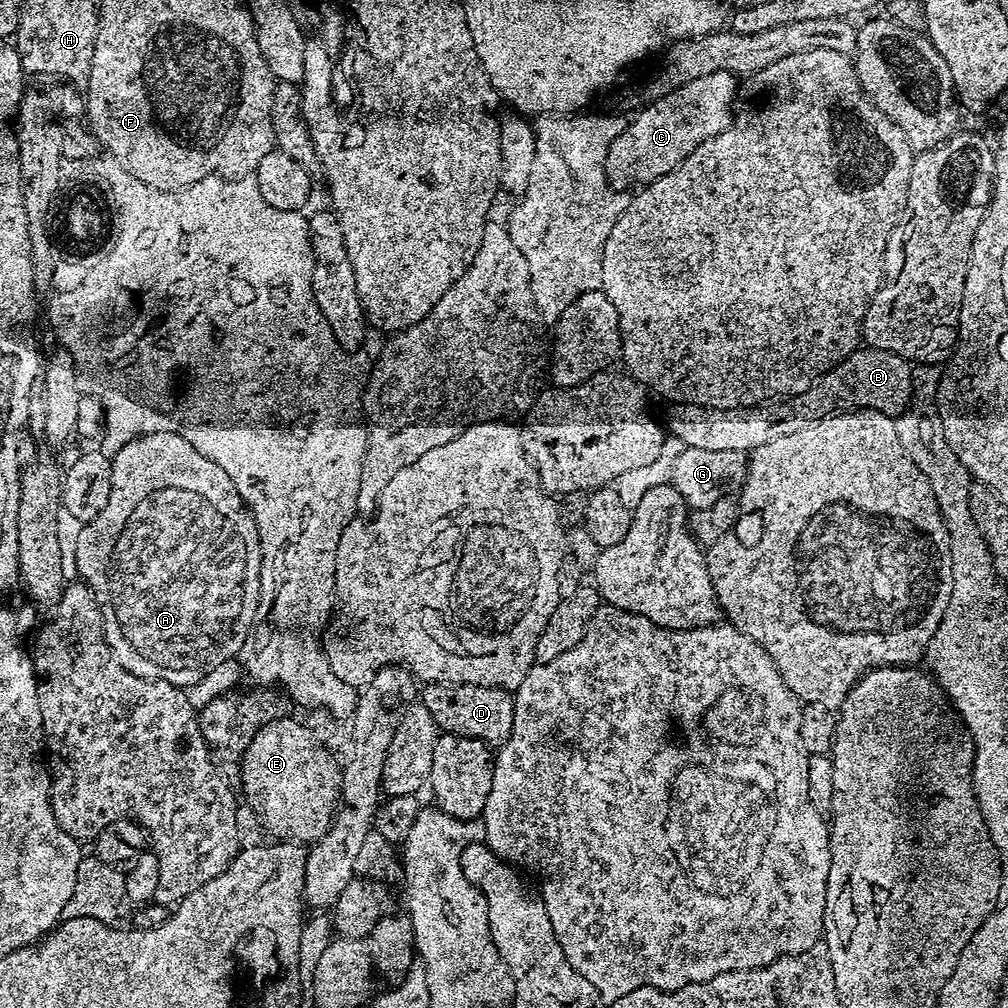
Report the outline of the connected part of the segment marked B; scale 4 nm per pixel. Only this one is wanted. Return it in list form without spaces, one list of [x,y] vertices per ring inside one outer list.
[[[867,346],[854,351],[848,357],[831,368],[825,376],[813,384],[810,390],[806,390],[801,396],[791,397],[792,408],[804,418],[819,418],[821,416],[835,416],[842,412],[853,410],[867,410],[869,412],[885,412],[890,417],[901,415],[913,403],[914,400],[914,368],[909,361],[904,360],[898,354],[883,352],[877,348]]]

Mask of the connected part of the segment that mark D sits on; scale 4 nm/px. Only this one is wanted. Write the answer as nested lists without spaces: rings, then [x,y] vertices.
[[[457,684],[451,690],[428,690],[422,703],[434,714],[441,733],[481,740],[489,746],[503,746],[516,731],[516,698],[509,689],[487,688],[481,684]]]

